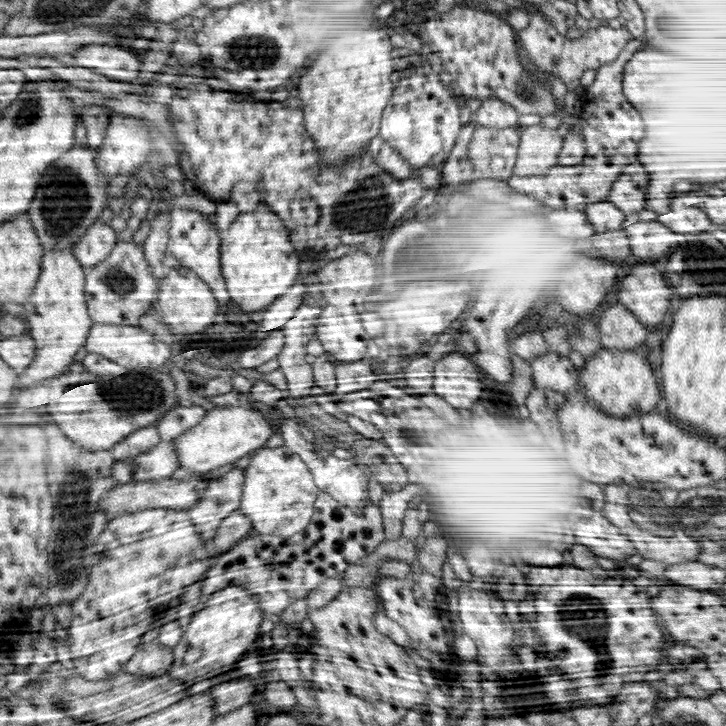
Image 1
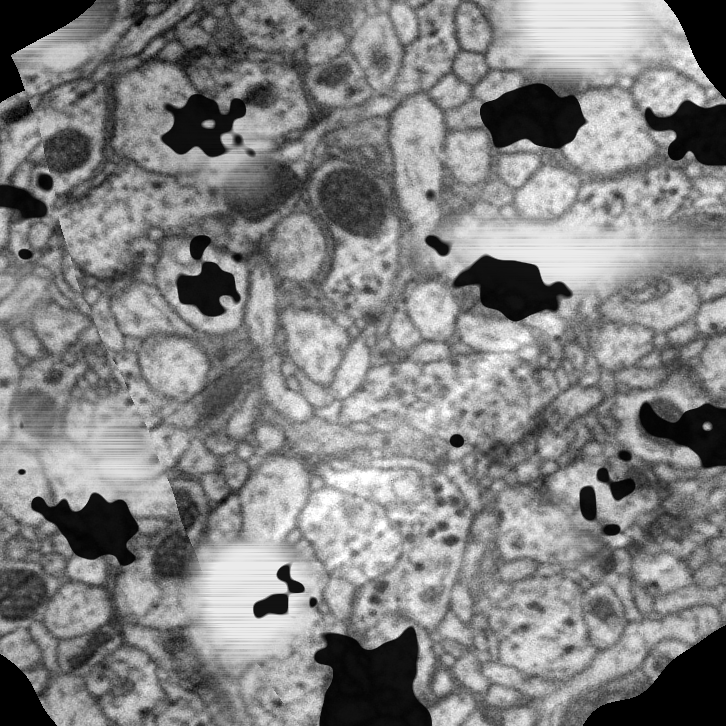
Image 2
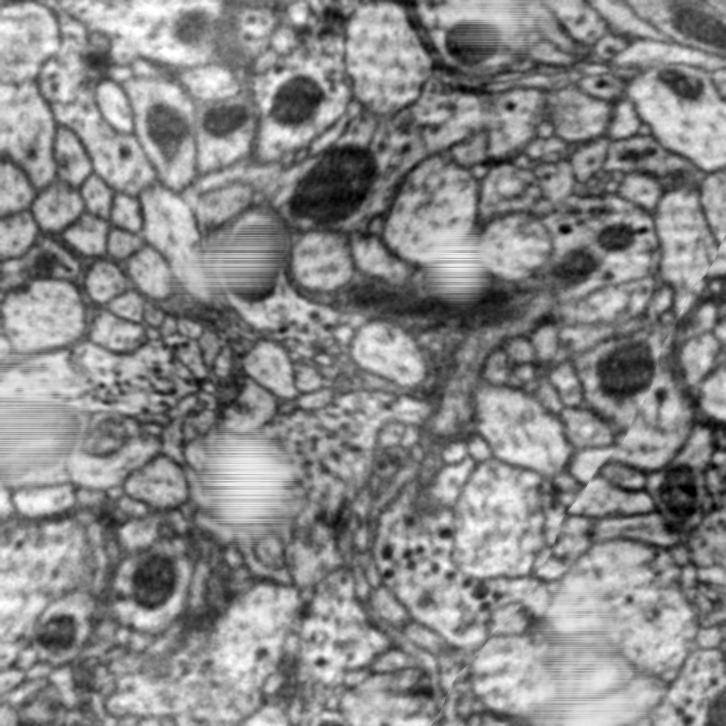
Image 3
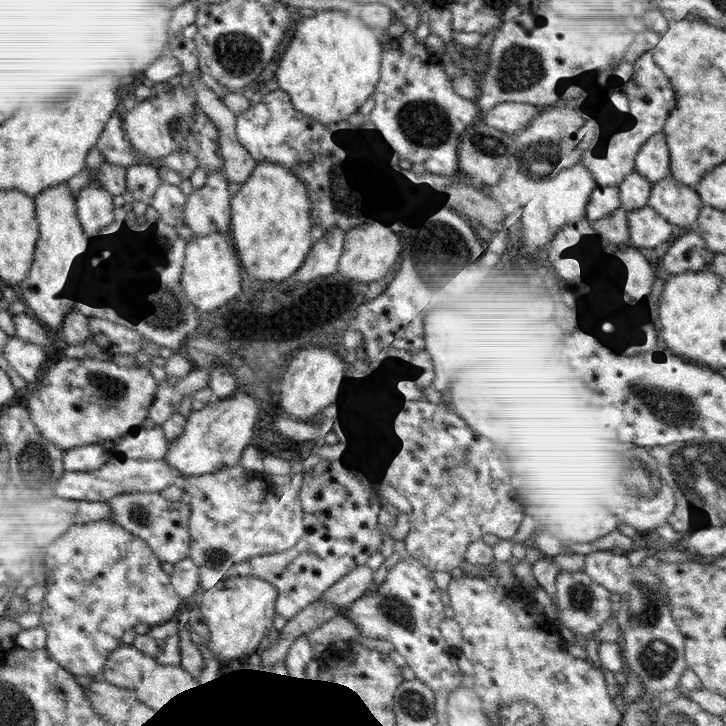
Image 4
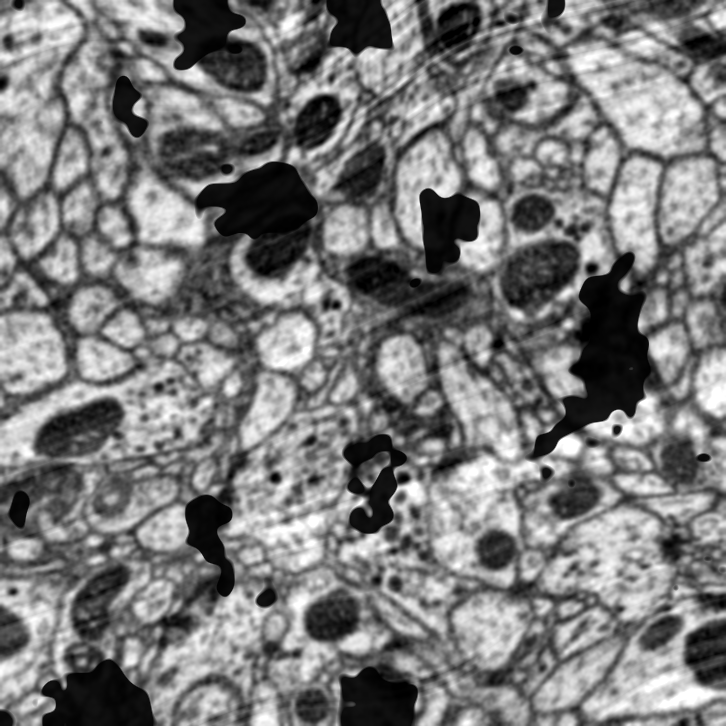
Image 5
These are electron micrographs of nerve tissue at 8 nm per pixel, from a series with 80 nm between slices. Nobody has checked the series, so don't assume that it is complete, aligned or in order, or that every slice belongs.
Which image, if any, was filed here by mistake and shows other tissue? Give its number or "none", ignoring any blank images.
none

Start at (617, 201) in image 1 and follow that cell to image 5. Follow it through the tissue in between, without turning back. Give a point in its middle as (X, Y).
(70, 161)

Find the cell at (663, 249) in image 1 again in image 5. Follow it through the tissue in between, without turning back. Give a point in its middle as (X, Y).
(61, 264)

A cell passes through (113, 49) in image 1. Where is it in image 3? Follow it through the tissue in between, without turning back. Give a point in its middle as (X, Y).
(644, 54)

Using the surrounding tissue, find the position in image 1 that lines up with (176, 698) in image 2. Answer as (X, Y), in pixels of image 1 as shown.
(39, 502)

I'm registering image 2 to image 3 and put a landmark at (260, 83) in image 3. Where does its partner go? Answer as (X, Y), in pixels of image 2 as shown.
(288, 65)

